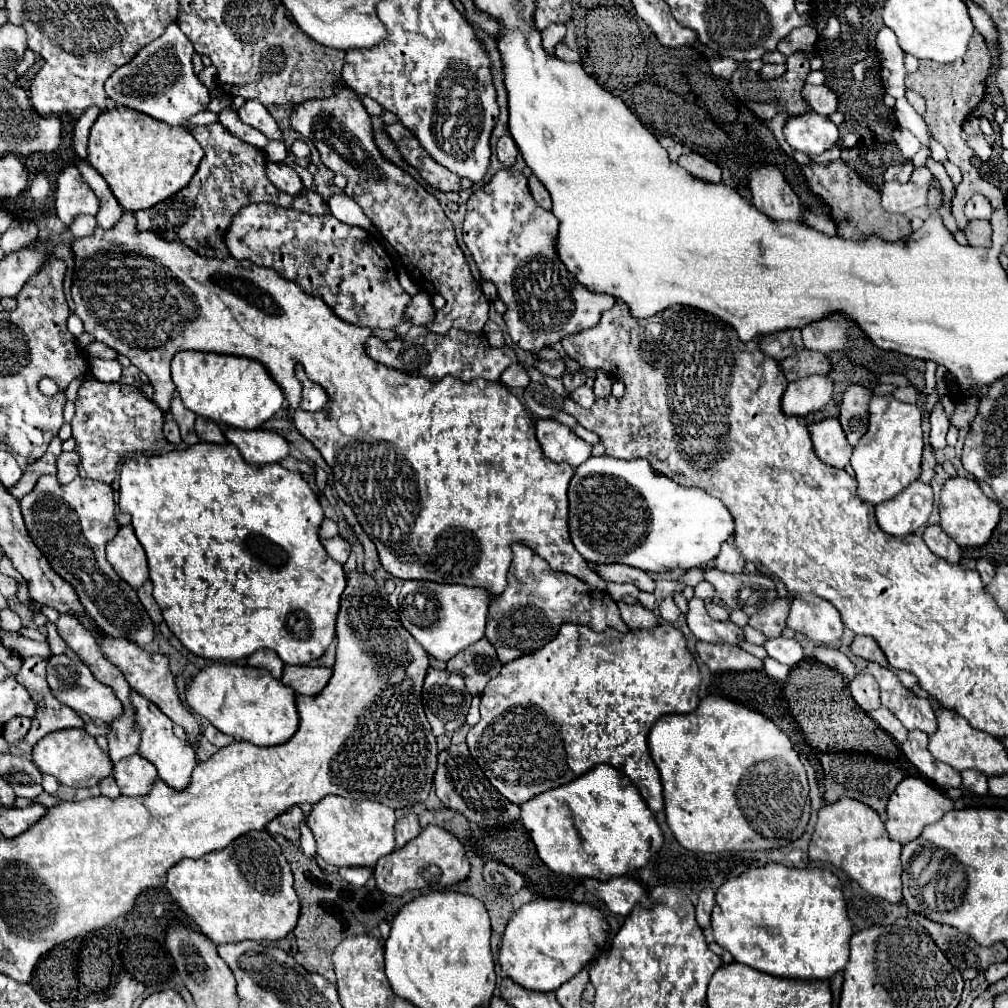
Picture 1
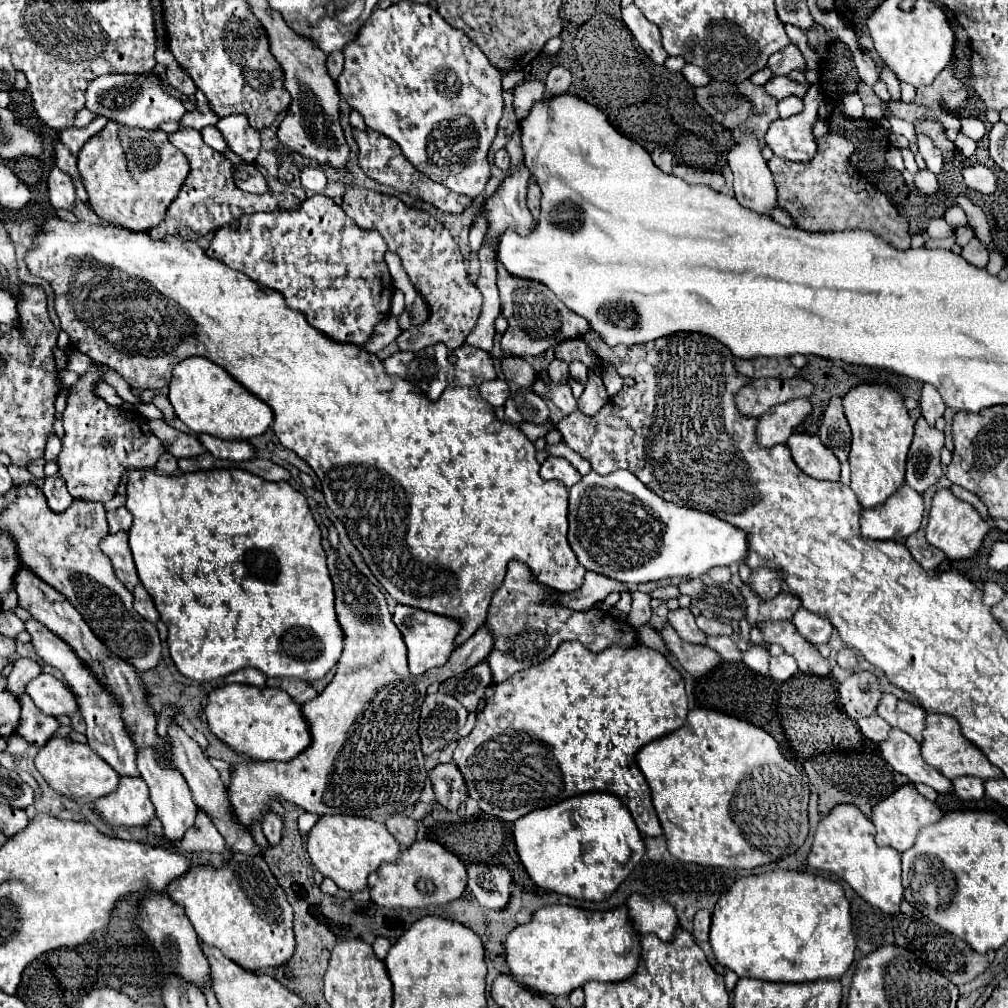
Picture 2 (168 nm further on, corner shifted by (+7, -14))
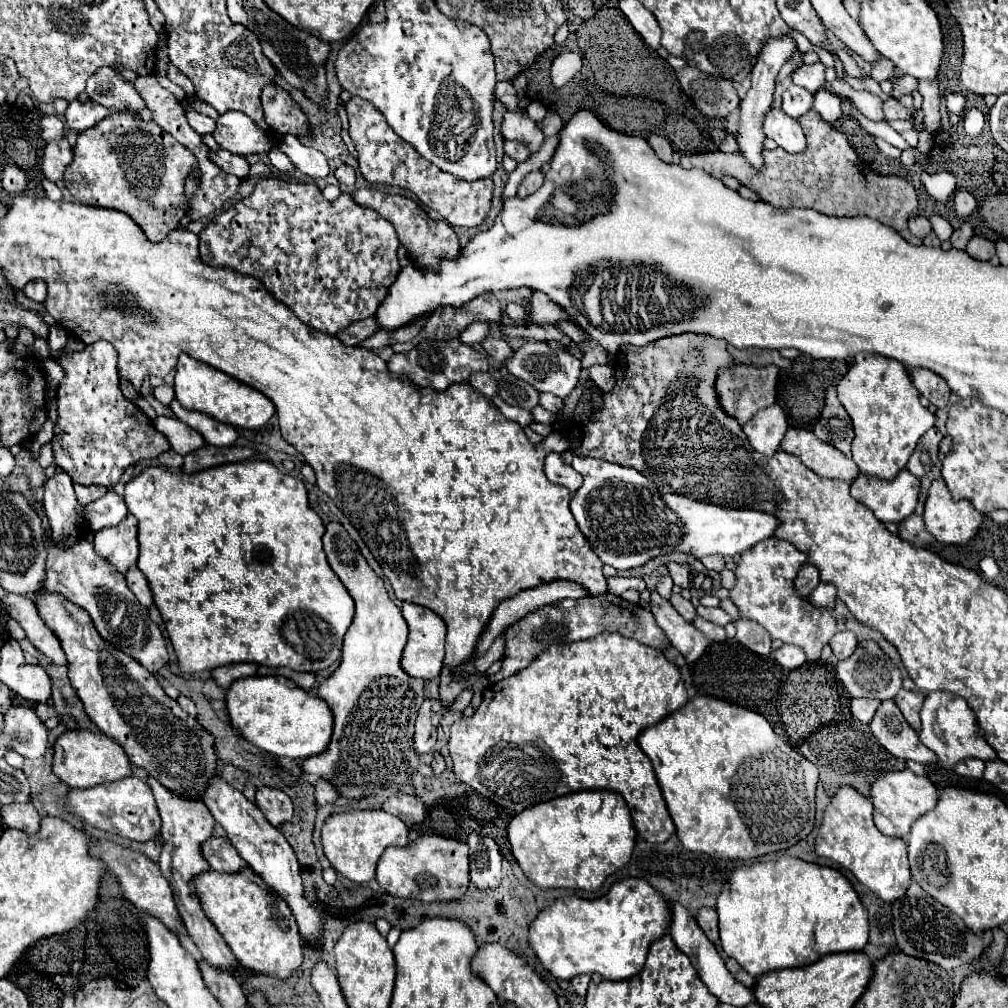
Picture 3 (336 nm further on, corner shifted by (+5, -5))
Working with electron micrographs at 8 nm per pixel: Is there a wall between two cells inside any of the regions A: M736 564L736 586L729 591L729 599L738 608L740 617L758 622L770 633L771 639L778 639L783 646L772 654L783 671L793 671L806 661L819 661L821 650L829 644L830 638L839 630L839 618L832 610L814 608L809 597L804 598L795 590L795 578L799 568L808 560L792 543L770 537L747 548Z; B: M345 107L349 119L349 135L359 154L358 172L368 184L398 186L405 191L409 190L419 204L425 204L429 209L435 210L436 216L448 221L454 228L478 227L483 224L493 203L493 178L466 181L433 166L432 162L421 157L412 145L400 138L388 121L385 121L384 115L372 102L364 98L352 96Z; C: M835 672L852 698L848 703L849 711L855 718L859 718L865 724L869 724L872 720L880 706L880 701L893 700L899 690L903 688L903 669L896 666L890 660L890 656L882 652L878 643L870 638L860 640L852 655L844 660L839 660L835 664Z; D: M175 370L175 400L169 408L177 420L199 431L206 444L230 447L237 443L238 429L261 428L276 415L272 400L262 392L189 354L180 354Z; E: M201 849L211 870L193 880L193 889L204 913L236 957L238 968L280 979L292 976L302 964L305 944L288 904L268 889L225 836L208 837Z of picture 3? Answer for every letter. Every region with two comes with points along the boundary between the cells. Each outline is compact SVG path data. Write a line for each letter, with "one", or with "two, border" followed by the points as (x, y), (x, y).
A: two, border (784, 643), (797, 645), (803, 651), (807, 660)
B: one
C: two, border (852, 698), (873, 697), (879, 701)
D: two, border (175, 397), (187, 409), (196, 409), (218, 421), (238, 428)
E: two, border (247, 867), (234, 872), (211, 870)

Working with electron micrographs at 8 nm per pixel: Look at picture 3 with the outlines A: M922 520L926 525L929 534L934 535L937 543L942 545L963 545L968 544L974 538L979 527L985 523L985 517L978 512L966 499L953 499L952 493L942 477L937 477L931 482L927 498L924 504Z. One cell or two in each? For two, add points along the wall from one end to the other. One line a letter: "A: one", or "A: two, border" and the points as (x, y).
A: one

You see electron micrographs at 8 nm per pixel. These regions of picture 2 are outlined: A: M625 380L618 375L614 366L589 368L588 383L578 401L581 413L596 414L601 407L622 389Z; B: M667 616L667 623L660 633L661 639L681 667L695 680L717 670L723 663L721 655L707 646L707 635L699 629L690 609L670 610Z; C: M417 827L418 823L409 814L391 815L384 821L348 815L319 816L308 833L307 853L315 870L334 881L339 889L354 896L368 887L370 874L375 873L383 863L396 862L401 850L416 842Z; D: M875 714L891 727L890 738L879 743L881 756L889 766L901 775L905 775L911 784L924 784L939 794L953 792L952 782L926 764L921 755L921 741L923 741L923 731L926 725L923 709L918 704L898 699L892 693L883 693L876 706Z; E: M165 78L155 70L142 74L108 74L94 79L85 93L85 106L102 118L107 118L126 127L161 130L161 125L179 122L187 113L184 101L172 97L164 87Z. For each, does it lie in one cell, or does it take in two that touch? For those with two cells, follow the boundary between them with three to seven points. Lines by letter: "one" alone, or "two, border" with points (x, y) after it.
A: two, border (602, 369), (601, 379), (608, 398)
B: two, border (666, 623), (685, 641), (706, 646)
C: two, border (384, 821), (384, 826), (398, 844), (400, 850)
D: two, border (891, 728), (904, 730), (920, 743)
E: one

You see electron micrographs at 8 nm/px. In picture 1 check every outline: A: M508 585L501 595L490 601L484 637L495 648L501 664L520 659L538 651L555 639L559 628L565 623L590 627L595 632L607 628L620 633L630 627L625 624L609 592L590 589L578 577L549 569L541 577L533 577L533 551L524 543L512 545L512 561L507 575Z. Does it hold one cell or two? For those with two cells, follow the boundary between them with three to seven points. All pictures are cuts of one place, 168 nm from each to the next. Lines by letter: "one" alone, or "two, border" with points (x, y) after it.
A: one

